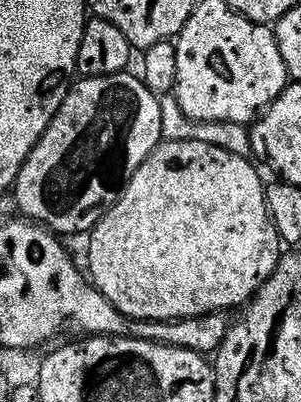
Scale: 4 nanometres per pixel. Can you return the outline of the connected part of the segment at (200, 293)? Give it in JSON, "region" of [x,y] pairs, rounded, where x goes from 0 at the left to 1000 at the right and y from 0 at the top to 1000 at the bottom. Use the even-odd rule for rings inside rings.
{"region":[[[618,346],[595,348],[542,348],[515,366],[502,381],[498,393],[465,413],[452,425],[452,435],[439,435],[439,445],[419,460],[419,473],[409,475],[402,495],[342,535],[322,562],[306,570],[296,582],[299,590],[299,669],[292,667],[296,687],[306,692],[309,706],[322,711],[329,726],[342,731],[365,749],[409,786],[435,799],[495,799],[505,789],[578,789],[598,796],[618,796],[628,789],[698,786],[701,781],[734,781],[751,769],[777,769],[787,759],[794,764],[814,761],[854,731],[857,721],[870,716],[870,706],[884,701],[904,682],[917,677],[930,659],[930,639],[924,649],[924,609],[930,612],[927,582],[917,577],[914,562],[890,547],[890,512],[887,483],[877,478],[877,453],[857,443],[857,430],[814,400],[804,391],[774,391],[764,381],[748,381],[738,371],[708,371],[698,361],[681,361],[671,351],[618,351]]]}

